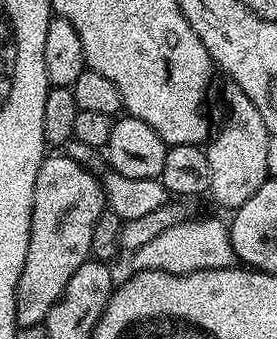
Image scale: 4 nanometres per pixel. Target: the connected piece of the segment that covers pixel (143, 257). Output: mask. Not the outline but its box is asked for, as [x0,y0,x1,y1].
[135,218,237,274]

